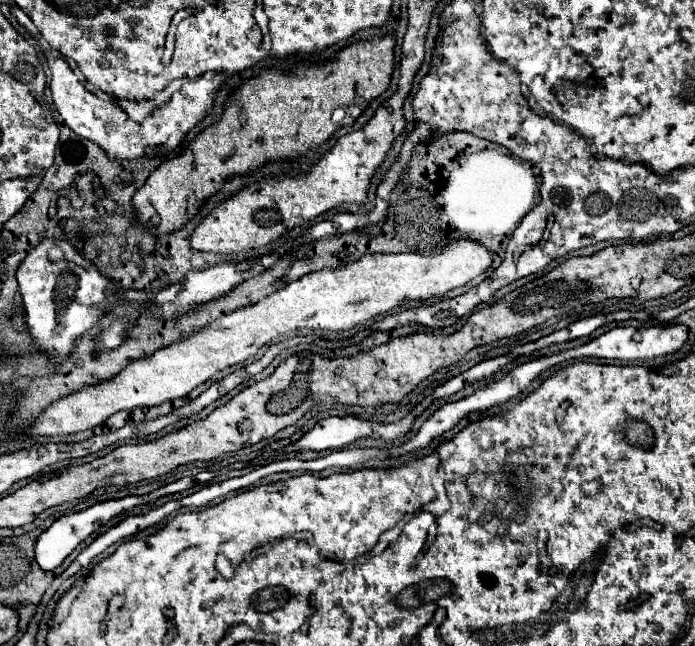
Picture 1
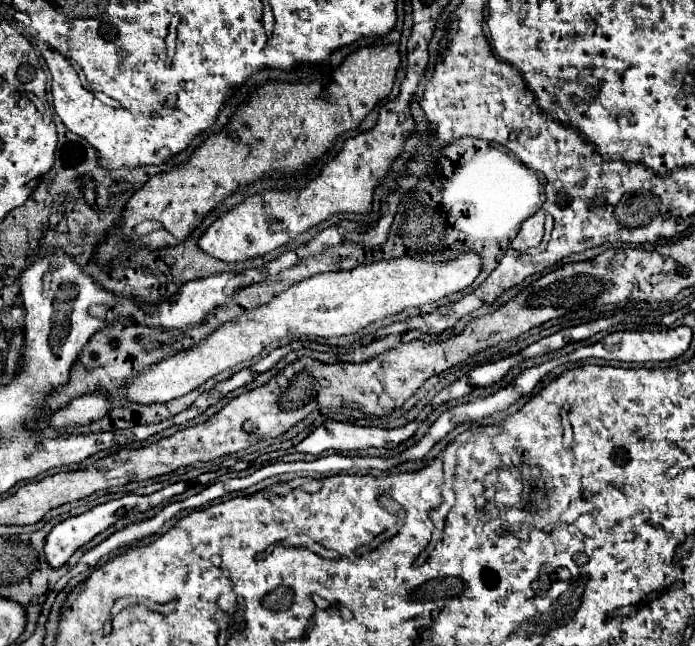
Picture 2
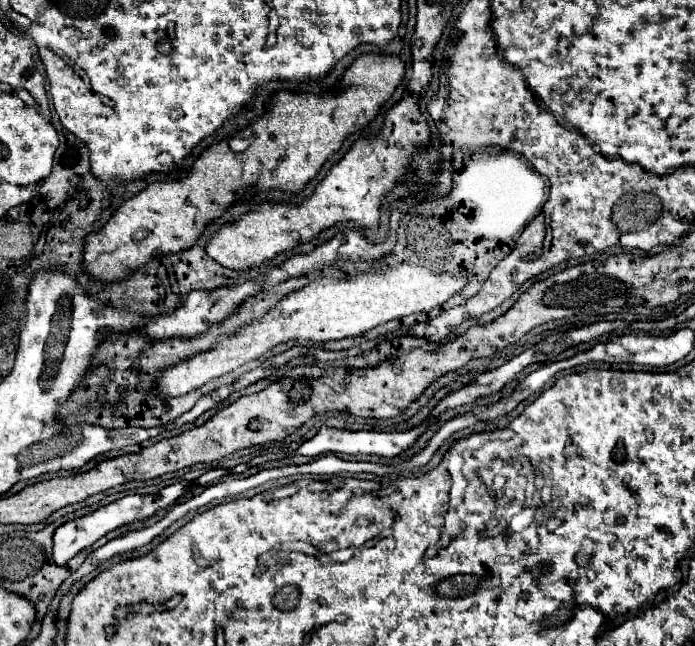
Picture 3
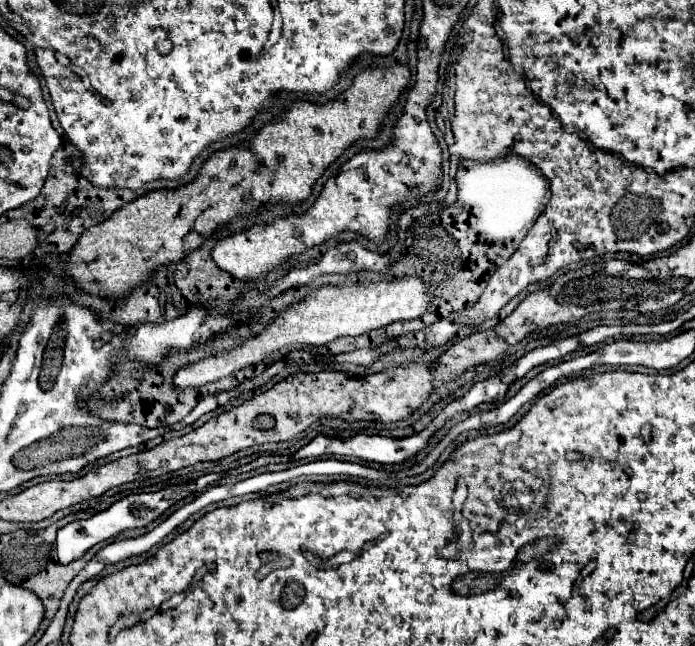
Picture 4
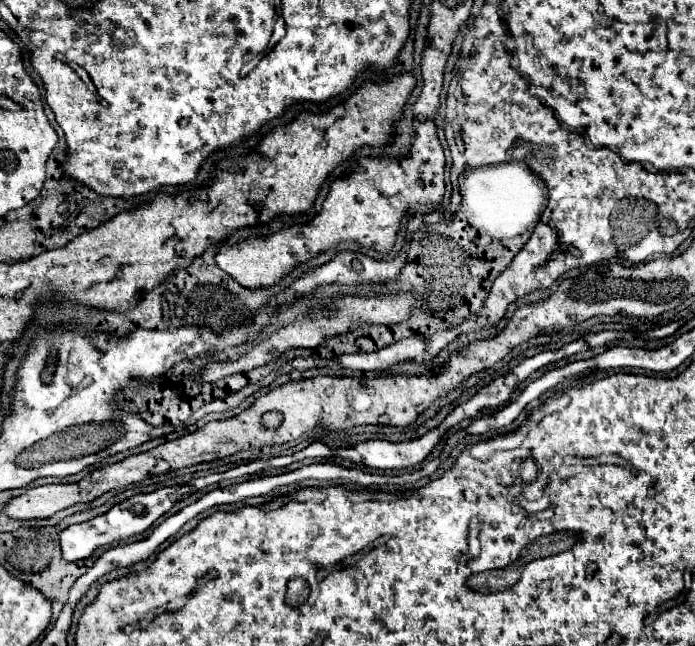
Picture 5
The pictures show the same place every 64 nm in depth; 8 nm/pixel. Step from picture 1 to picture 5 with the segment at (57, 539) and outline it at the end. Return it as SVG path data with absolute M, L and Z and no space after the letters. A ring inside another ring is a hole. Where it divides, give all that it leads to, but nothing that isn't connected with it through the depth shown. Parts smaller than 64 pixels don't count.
M172 486L172 488L160 488L156 492L150 492L150 494L136 494L136 496L130 496L128 500L122 500L120 504L112 506L106 514L102 516L96 516L88 522L82 522L82 524L72 524L68 528L64 528L60 532L60 550L62 550L62 558L66 562L74 562L74 560L80 560L80 558L88 558L96 548L100 546L106 546L106 544L114 544L114 542L120 542L120 540L126 540L130 536L136 536L136 534L142 534L144 530L148 530L160 516L164 516L172 504L176 500L180 500L178 496L178 490L180 486Z

